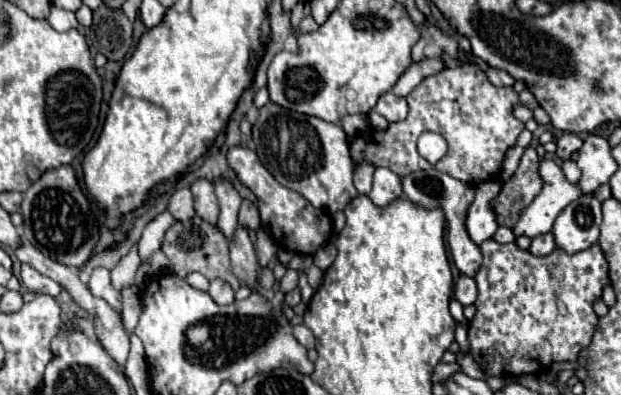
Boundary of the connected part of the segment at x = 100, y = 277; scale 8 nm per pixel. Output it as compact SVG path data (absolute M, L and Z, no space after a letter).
M97 268L91 276L91 282L89 282L89 288L95 296L103 298L113 310L117 310L121 314L121 292L115 290L111 286L111 280L109 280L109 270L105 268Z

